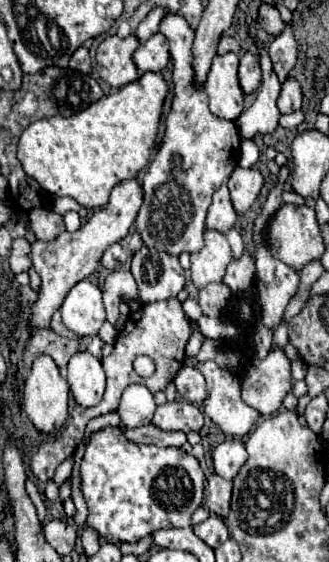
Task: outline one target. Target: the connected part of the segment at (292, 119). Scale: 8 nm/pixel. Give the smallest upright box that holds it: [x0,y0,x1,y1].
[279,111,305,129]

